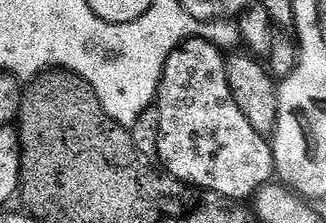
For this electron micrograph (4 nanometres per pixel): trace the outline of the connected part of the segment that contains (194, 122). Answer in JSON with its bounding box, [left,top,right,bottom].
[156,40,274,202]

